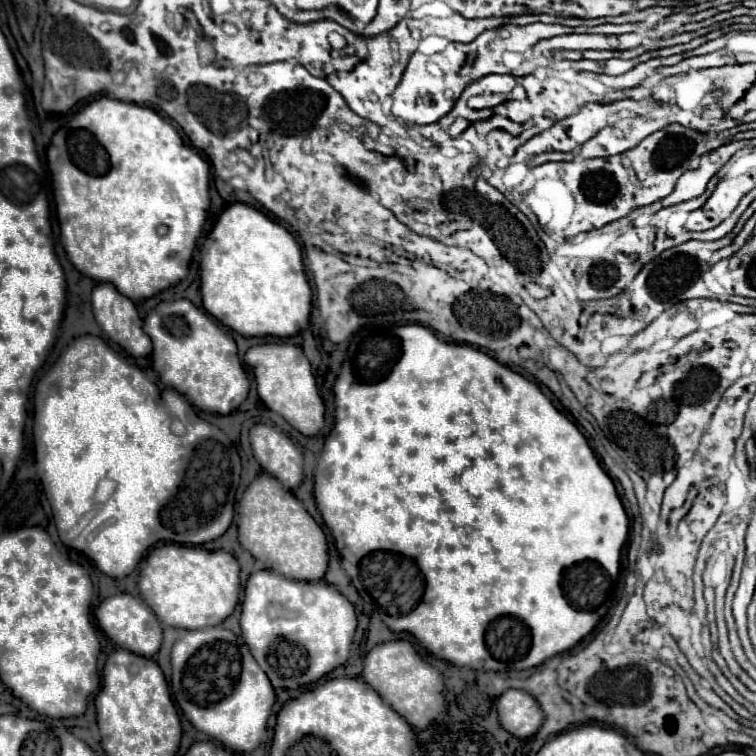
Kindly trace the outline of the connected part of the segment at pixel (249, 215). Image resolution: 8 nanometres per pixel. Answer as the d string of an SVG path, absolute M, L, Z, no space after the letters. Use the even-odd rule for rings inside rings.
M234 202L212 230L212 246L200 262L200 292L208 314L242 336L288 338L310 318L312 290L294 236L260 210Z

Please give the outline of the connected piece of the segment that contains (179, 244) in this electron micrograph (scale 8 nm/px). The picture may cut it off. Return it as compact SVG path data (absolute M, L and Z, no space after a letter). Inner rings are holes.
M102 96L100 100L94 100L89 103L79 112L77 112L70 122L70 130L74 128L84 128L82 134L90 134L90 138L94 138L94 142L98 142L98 146L102 146L102 150L106 150L106 158L110 158L110 172L104 174L104 176L90 176L82 172L78 168L78 162L72 162L70 160L69 152L66 148L66 140L69 134L69 128L59 129L53 136L52 141L47 149L47 159L49 168L53 178L54 197L56 203L56 210L58 216L58 222L60 223L60 240L62 240L62 246L70 258L70 262L84 274L84 276L90 276L92 280L98 280L98 282L110 282L116 286L116 290L120 294L124 294L126 298L130 300L140 300L140 298L152 298L156 296L158 292L174 286L176 282L180 282L182 278L186 278L188 274L188 262L190 262L190 256L192 256L192 250L196 246L198 236L202 232L202 226L204 226L204 220L208 216L208 208L210 208L210 194L208 194L208 178L210 178L210 166L206 164L206 160L200 158L200 154L186 146L184 140L180 138L178 130L170 124L170 120L162 118L156 110L152 108L146 108L146 106L138 106L138 104L132 104L132 102L122 102L122 100L114 100L114 98L108 98L108 96ZM160 224L166 224L170 228L168 236L158 236L156 234L156 228Z

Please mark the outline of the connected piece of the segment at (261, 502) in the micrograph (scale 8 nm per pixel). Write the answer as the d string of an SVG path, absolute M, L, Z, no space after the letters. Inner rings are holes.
M260 474L244 492L238 508L238 540L268 570L286 578L308 582L324 578L328 566L326 536L306 508L274 476Z

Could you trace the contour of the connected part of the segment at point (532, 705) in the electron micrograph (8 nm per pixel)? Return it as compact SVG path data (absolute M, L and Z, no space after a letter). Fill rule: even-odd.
M506 690L496 700L500 724L516 738L530 738L542 726L542 710L538 702L524 690Z

